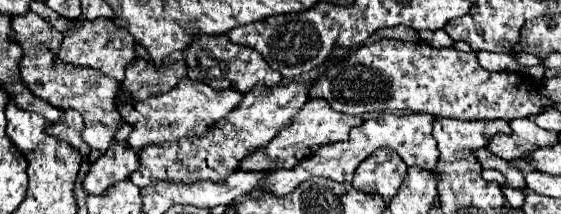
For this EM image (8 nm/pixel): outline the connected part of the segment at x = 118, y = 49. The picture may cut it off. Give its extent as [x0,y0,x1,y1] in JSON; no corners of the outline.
[57,18,135,80]

